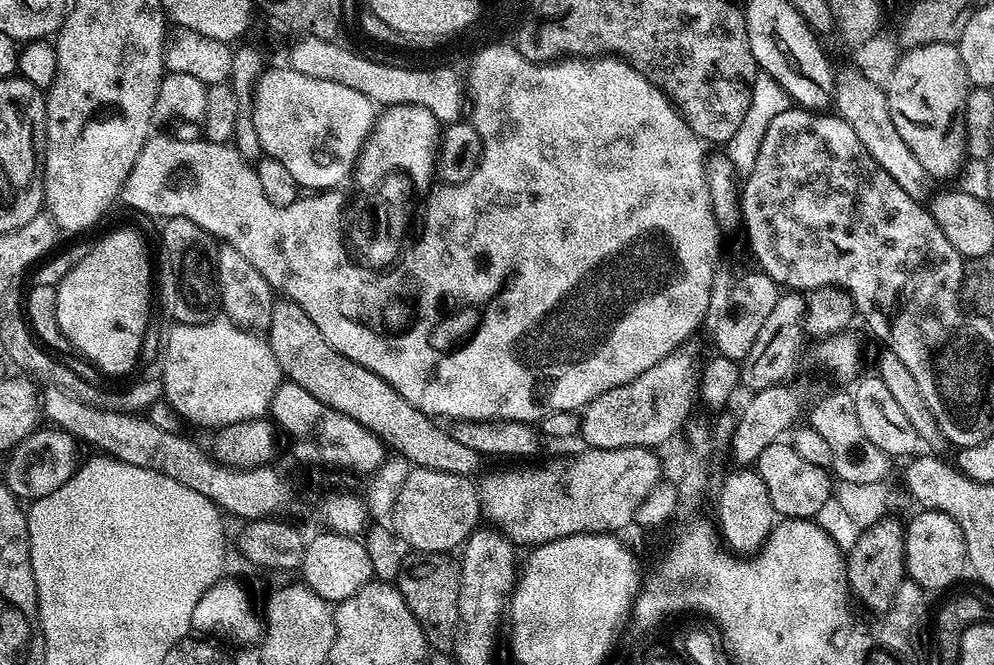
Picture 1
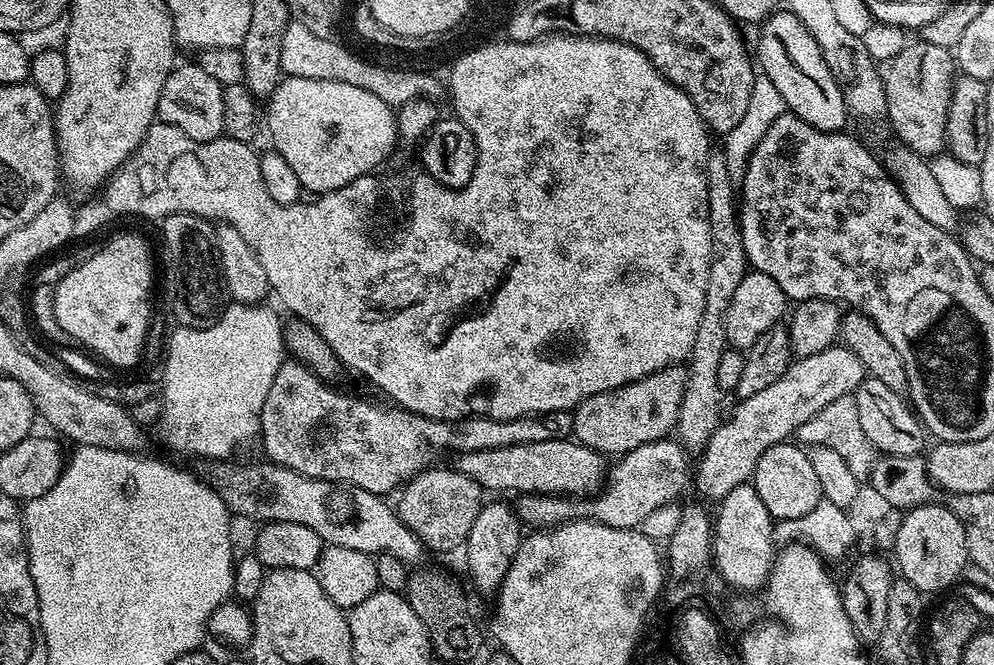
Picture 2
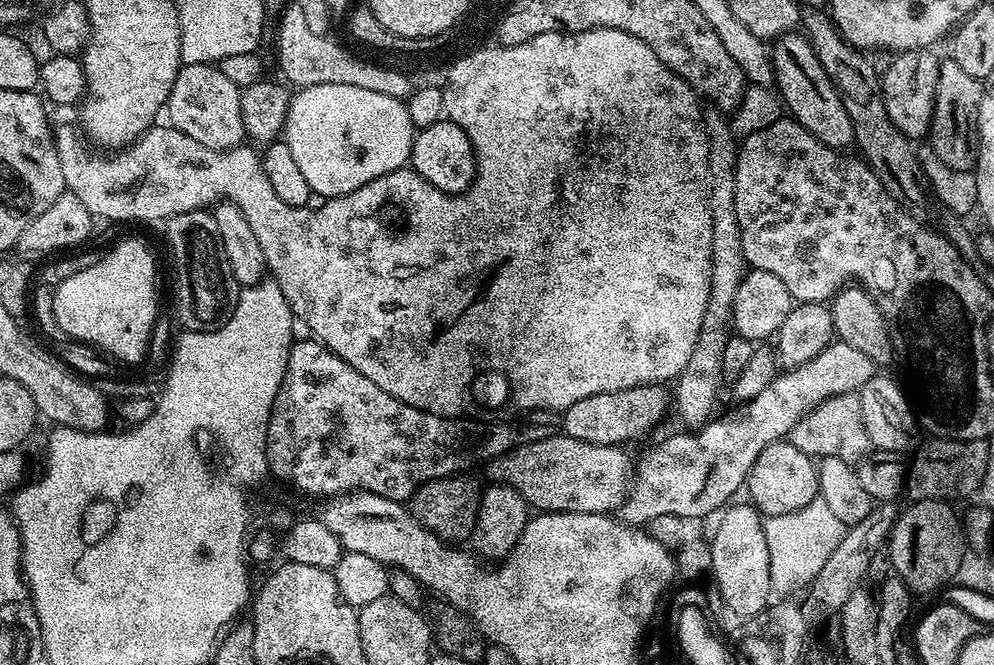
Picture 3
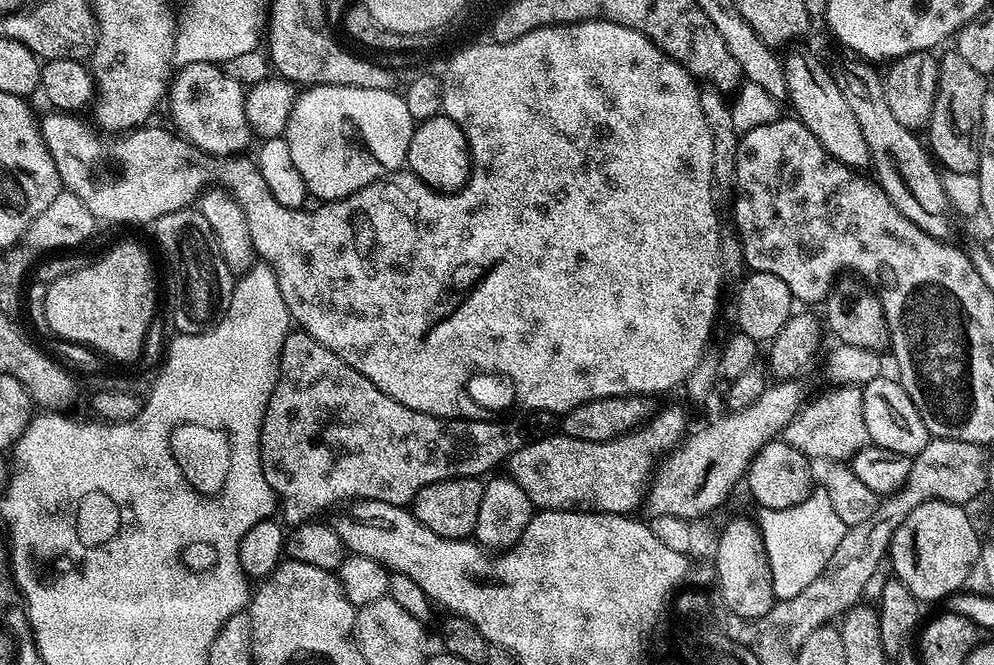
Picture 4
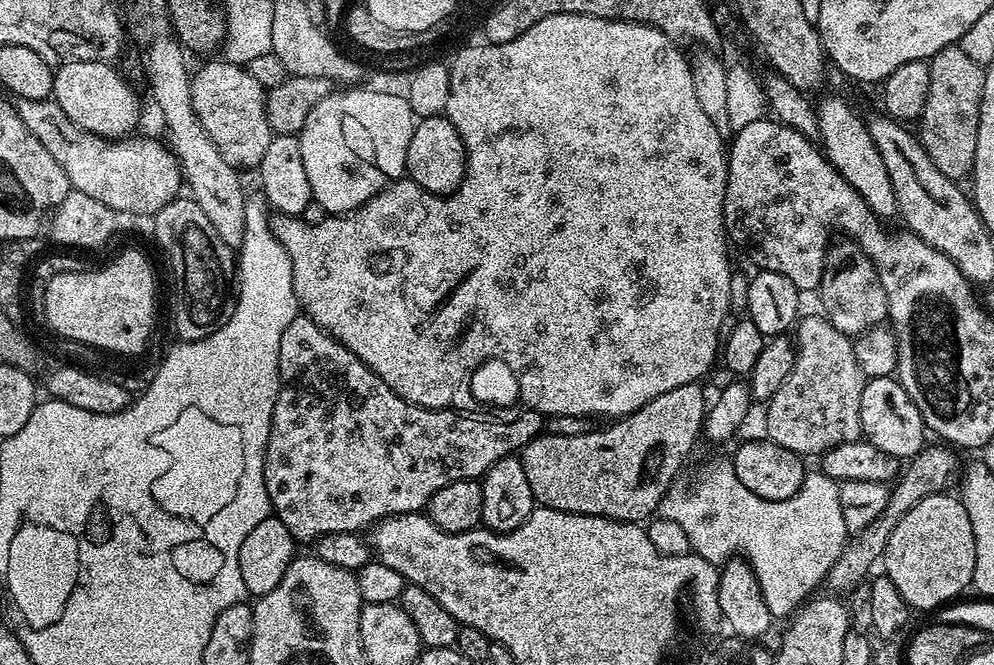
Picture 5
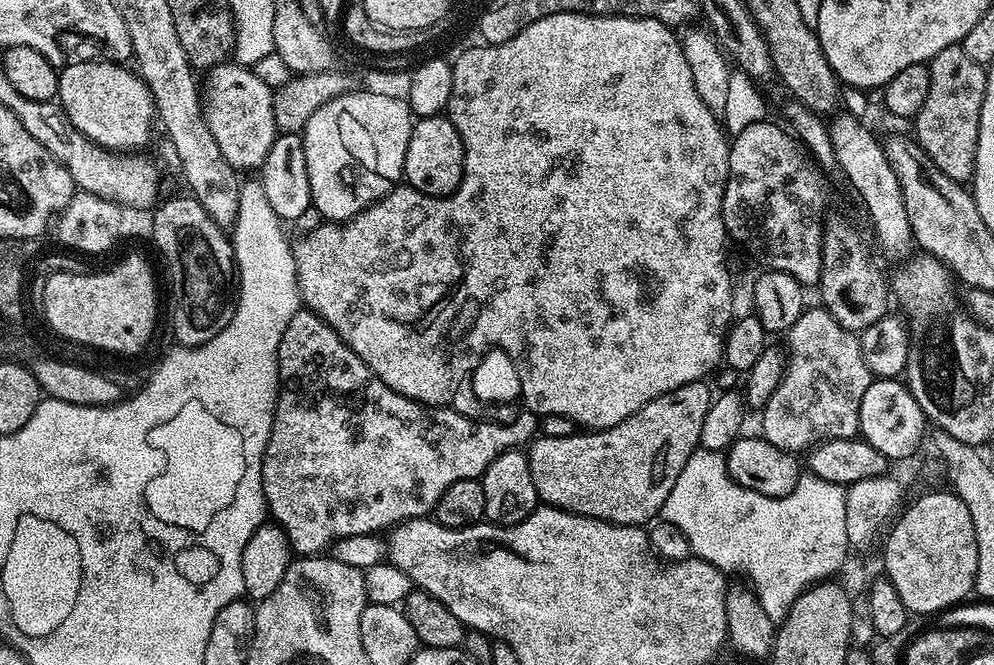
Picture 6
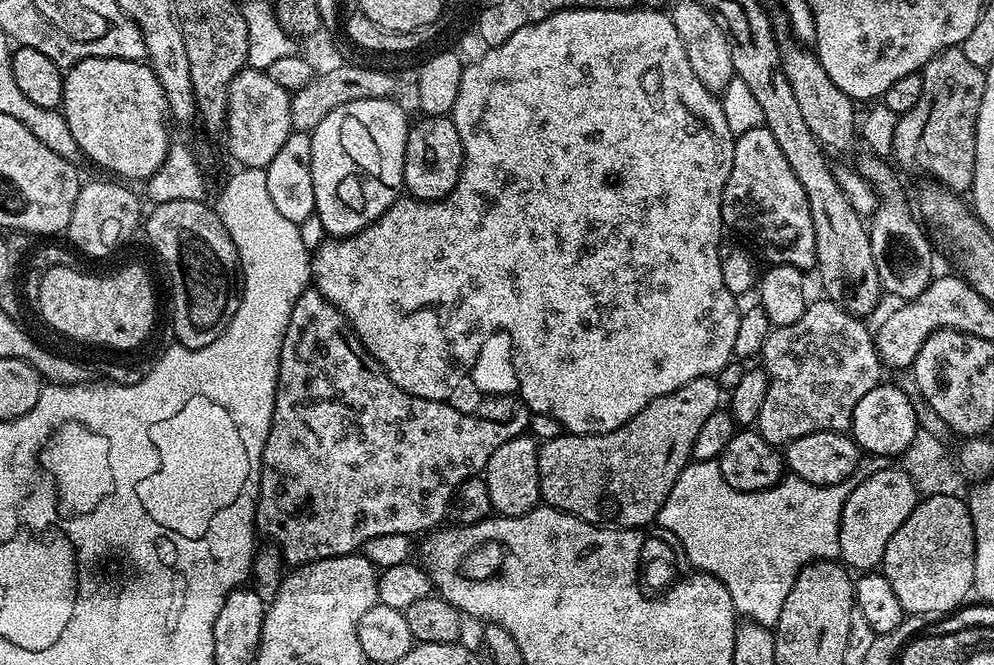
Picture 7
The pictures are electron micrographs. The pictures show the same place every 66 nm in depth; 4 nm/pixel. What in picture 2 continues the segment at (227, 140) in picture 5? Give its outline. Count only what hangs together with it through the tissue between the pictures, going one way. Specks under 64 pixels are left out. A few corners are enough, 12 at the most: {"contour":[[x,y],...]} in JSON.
{"contour":[[177,63],[156,115],[192,140],[225,135],[224,90]]}

